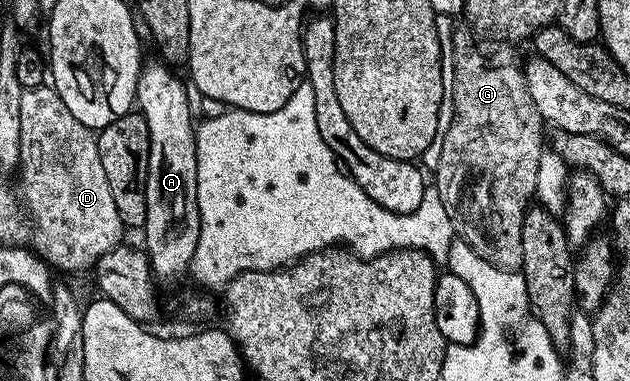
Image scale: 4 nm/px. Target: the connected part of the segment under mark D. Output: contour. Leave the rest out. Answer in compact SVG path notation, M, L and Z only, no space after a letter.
M42 84L25 90L23 92L23 100L21 101L21 131L19 132L19 152L21 160L19 163L19 171L21 170L21 198L25 201L25 206L29 209L29 214L33 217L33 226L37 231L33 234L33 242L36 253L40 255L46 263L52 267L58 266L61 270L85 270L96 267L97 261L104 254L111 252L115 247L122 245L123 227L119 220L119 212L115 208L115 200L111 196L111 184L107 184L107 172L103 172L103 160L99 160L99 148L94 131L88 130L83 124L79 124L79 120L75 120L75 116L71 116L71 112L67 112L67 108L63 104L63 100L58 96L52 85Z

